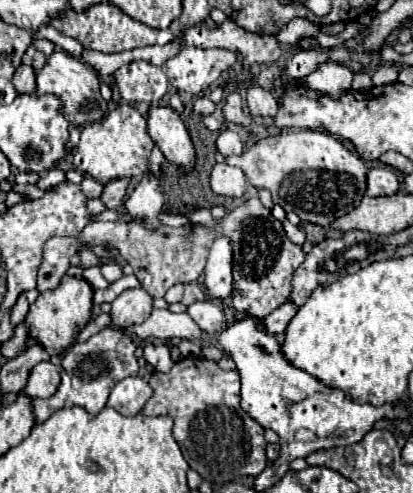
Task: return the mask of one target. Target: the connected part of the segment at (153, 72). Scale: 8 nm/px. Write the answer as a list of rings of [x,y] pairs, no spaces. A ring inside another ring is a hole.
[[[132,62],[128,66],[122,66],[114,74],[114,78],[120,96],[130,104],[134,102],[158,104],[168,92],[166,74],[162,72],[162,68],[152,66],[148,62]]]

